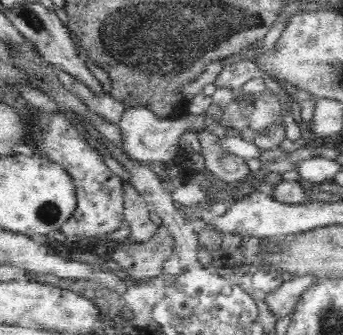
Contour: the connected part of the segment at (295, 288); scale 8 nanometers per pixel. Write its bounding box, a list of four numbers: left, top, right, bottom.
[266,275,322,318]

